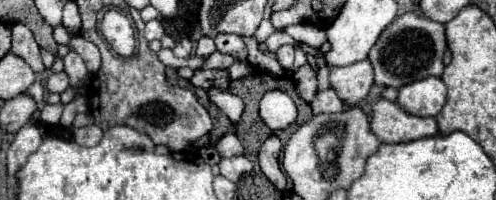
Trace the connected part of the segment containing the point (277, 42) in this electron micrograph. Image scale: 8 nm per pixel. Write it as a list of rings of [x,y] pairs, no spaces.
[[[274,31],[274,33],[266,39],[266,47],[268,47],[270,53],[276,53],[278,47],[284,45],[284,43],[292,43],[292,39],[290,39],[286,33],[282,33],[282,31]]]

